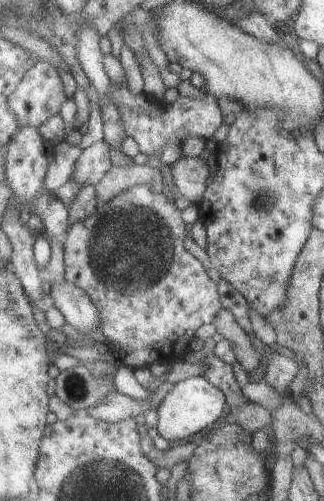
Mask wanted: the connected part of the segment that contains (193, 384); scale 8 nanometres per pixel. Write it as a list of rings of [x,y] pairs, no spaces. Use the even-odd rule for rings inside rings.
[[[193,376],[173,386],[173,389],[165,396],[156,413],[158,432],[165,439],[171,441],[183,441],[191,435],[201,435],[214,428],[218,421],[225,415],[225,407],[228,400],[225,392],[207,381],[206,377]]]

